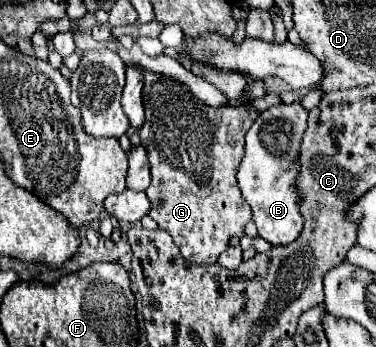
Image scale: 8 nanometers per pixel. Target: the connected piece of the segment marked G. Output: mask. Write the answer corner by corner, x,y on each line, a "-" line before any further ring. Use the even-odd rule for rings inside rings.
145,72
143,106
145,124
141,126
139,136
143,146
147,148
151,166
151,184
145,190
151,200
149,216
159,224
159,228
167,230
173,236
185,260
193,264
213,264
227,248
229,238
241,238
245,234
245,224
253,220
253,212
243,200
237,186
237,168
241,166
245,152
245,134
261,112
251,108
249,104
223,108
207,106
199,98
195,98
185,84
153,72

